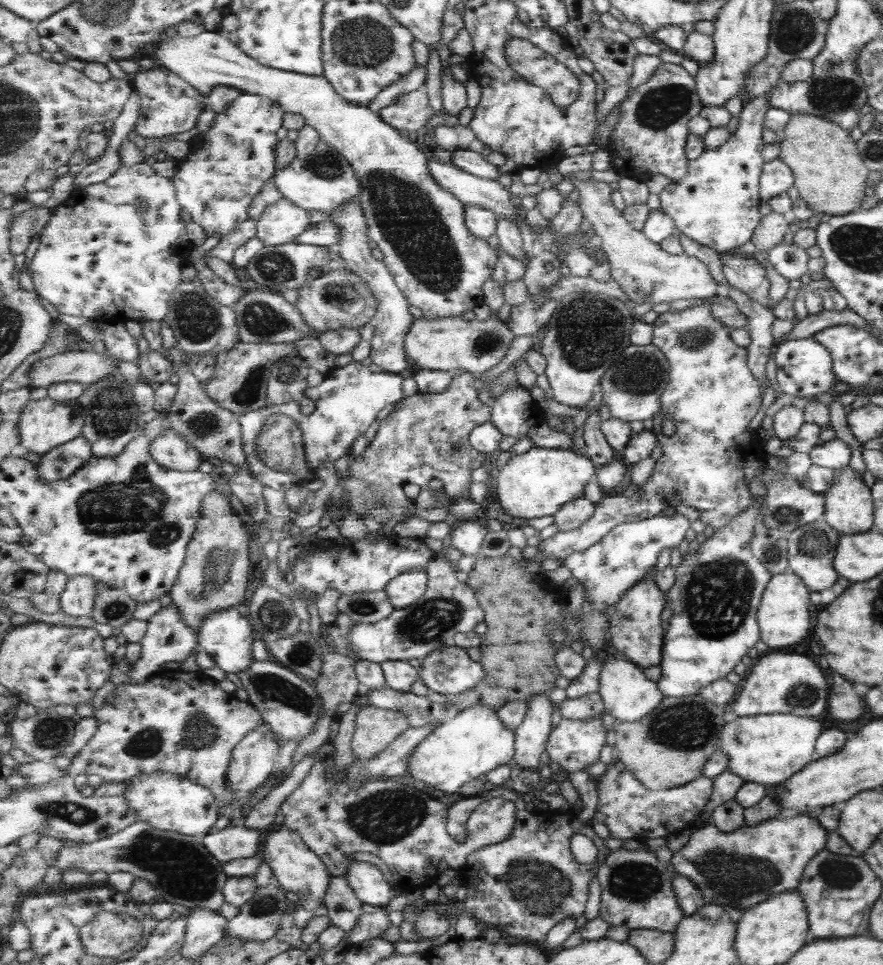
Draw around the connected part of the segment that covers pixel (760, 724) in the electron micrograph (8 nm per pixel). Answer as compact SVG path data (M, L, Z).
M730 710L724 712L724 724L721 735L719 736L720 746L715 752L723 753L729 762L727 762L727 771L741 777L743 781L755 782L766 785L774 785L789 779L789 776L799 772L811 761L811 755L815 752L815 741L820 735L823 724L817 718L807 716L793 716L791 714L773 713L751 716L737 716Z

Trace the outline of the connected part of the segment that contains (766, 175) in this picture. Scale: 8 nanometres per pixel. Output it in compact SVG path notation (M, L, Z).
M781 160L764 161L758 178L758 195L761 201L768 201L780 195L793 184L793 175L789 167Z

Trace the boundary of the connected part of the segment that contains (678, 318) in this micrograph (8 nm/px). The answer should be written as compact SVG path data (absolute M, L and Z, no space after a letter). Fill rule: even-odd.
M708 306L685 308L685 310L669 310L661 314L654 324L653 345L661 349L672 364L670 383L661 397L662 414L653 419L652 431L657 435L662 446L663 457L655 462L652 474L645 484L637 486L629 484L624 492L617 496L603 498L596 503L595 514L578 529L561 532L543 539L538 544L540 555L557 557L558 563L575 552L582 552L600 543L618 524L639 522L661 515L669 506L692 506L700 512L699 518L705 526L716 529L727 527L741 511L747 511L755 502L747 491L747 484L753 480L757 468L765 468L767 457L763 451L764 441L757 438L755 431L747 433L747 424L760 409L762 398L760 386L751 376L746 365L746 350L736 345L731 338L731 330L712 316ZM665 414L673 416L676 433L673 436L663 434Z

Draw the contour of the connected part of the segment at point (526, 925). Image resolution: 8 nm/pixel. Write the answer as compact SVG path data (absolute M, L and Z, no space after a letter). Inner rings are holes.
M501 787L451 805L449 834L456 841L465 842L467 820L471 812L481 806L483 801L497 797L516 804L517 824L507 840L484 846L468 856L468 862L461 869L462 885L467 890L461 906L489 926L499 928L513 940L536 941L542 945L556 924L569 917L579 918L585 914L589 884L595 876L598 878L598 868L607 860L612 850L605 846L603 838L595 834L588 822L579 822L577 812L534 811L525 803L526 799L522 798L522 794ZM576 832L584 834L597 846L598 854L592 863L581 864L575 860L571 852L571 836Z

